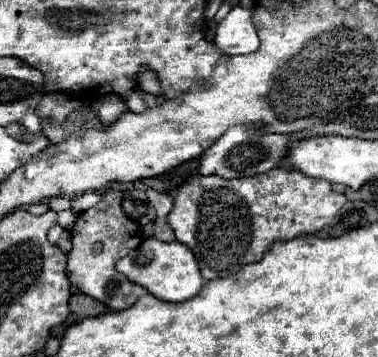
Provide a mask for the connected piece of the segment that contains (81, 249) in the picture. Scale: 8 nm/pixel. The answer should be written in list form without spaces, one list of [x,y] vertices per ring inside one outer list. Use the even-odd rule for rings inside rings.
[[[108,191],[104,193],[98,205],[80,213],[74,229],[70,231],[72,249],[68,251],[68,265],[66,265],[66,277],[80,293],[104,303],[114,311],[122,311],[130,307],[140,295],[146,295],[146,289],[142,285],[132,283],[128,277],[124,277],[114,269],[118,259],[122,259],[142,243],[140,227],[122,213],[120,201],[122,201],[120,191]],[[96,243],[102,243],[100,253],[92,253],[92,247]]]

